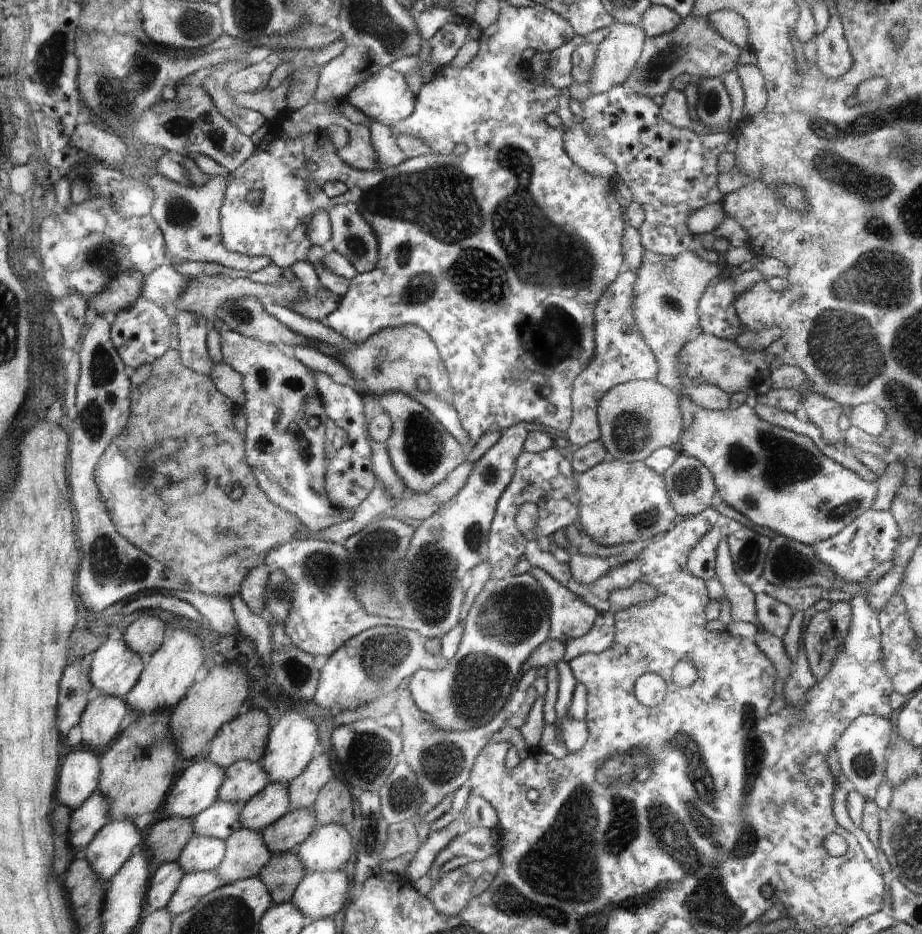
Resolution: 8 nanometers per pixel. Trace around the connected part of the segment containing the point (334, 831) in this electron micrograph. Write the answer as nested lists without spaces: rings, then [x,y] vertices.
[[[316,824],[314,832],[297,848],[306,872],[342,872],[352,856],[352,840],[342,826]]]

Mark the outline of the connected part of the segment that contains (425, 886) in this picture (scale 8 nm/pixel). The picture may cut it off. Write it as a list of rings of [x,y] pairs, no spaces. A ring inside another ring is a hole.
[[[494,854],[482,862],[470,862],[462,868],[442,874],[442,880],[438,880],[436,884],[430,882],[428,876],[424,876],[414,886],[435,905],[438,912],[446,917],[458,917],[473,898],[470,896],[472,886],[484,874],[484,870],[495,876],[500,869],[500,856]]]

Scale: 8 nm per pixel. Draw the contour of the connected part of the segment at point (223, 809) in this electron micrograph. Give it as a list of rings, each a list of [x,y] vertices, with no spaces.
[[[219,799],[194,819],[196,834],[218,837],[227,841],[232,834],[242,828],[239,818],[239,811],[232,806],[232,803],[225,803]]]

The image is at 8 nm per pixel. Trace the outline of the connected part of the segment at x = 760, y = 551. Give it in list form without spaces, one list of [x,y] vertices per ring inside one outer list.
[[[719,492],[714,494],[711,507],[719,511],[722,520],[727,521],[729,525],[726,540],[733,567],[742,578],[742,582],[746,583],[754,594],[766,593],[774,598],[774,586],[778,586],[777,599],[790,604],[797,611],[804,611],[825,596],[832,602],[849,602],[851,594],[840,591],[837,587],[839,585],[834,582],[836,576],[833,570],[817,557],[813,545],[805,545],[785,536],[774,535],[773,532],[764,532],[752,527],[752,521],[730,508]]]

